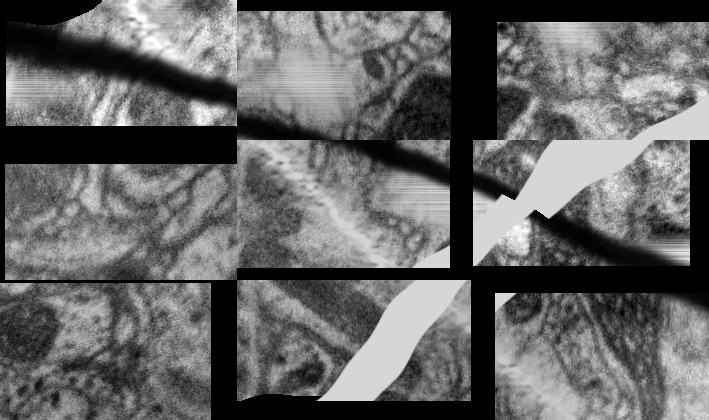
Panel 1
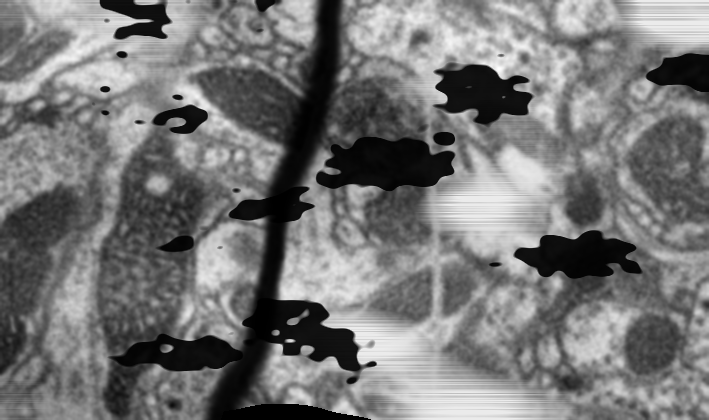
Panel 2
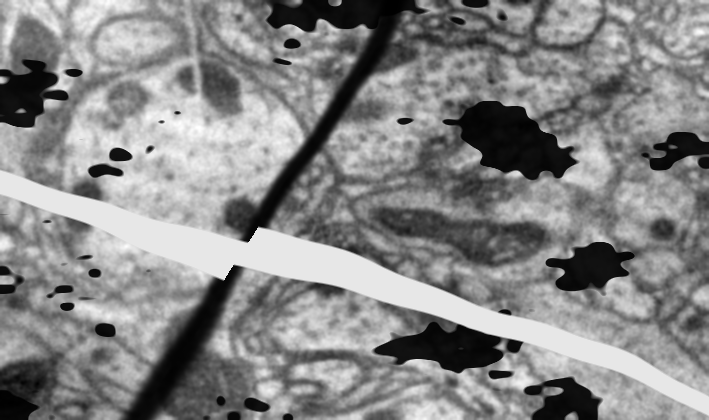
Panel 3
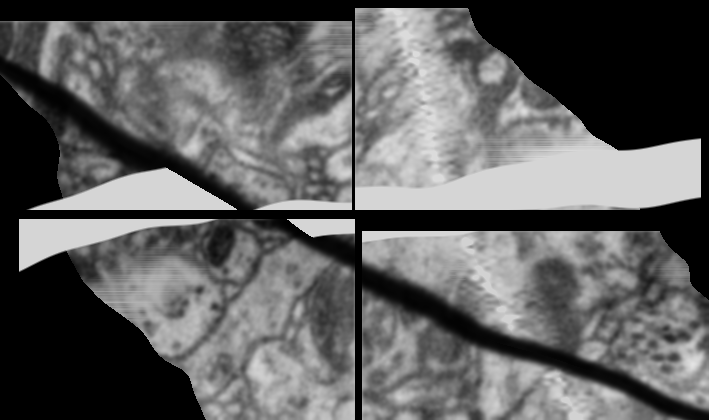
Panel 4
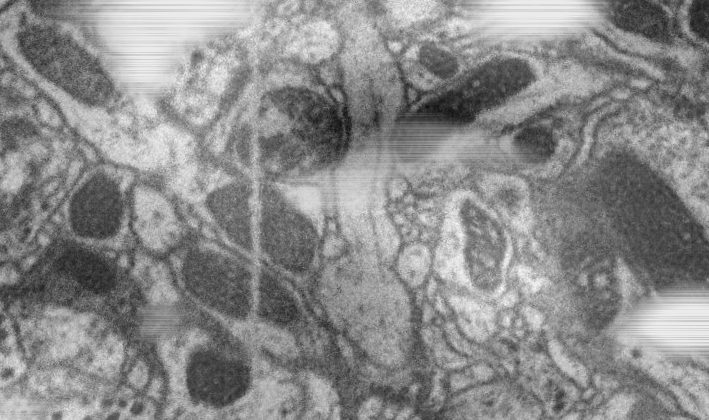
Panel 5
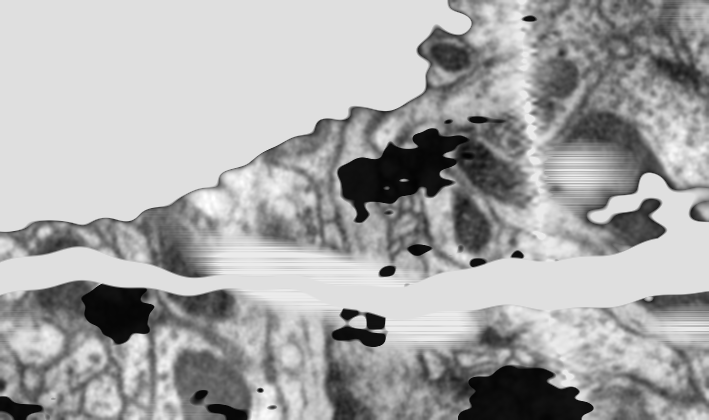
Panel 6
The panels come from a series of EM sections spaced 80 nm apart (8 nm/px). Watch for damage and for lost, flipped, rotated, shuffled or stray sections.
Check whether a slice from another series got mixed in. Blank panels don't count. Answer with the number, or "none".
3

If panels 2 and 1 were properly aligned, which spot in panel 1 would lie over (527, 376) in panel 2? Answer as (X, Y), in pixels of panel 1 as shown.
(137, 360)

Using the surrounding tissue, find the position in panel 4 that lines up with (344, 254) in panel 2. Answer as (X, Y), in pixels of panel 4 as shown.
(403, 267)

